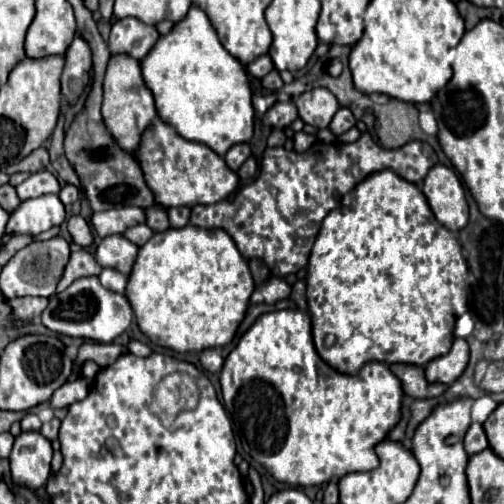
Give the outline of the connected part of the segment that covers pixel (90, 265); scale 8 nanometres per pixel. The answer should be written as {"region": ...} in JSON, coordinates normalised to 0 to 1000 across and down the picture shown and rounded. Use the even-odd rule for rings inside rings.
{"region":[[[157,496],[157,500],[145,500],[141,512],[137,512],[137,524],[125,540],[125,552],[117,556],[117,567],[113,567],[113,579],[125,579],[133,567],[141,567],[153,552],[165,552],[165,548],[196,548],[200,544],[200,528],[192,524],[192,516],[173,500],[173,496]]]}

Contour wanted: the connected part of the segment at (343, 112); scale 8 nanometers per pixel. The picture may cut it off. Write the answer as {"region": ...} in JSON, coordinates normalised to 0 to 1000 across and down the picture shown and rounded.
{"region":[[[673,214],[669,226],[661,230],[657,246],[653,246],[653,258],[665,266],[665,270],[677,270],[681,262],[688,262],[692,254],[700,254],[708,246],[708,234],[700,230],[700,222],[692,214]]]}

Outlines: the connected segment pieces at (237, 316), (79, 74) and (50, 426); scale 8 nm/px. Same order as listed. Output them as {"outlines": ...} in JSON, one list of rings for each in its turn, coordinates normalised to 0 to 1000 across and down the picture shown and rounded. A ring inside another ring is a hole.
{"outlines":[[[[371,444],[363,452],[331,452],[331,460],[308,460],[284,488],[276,488],[248,587],[268,619],[280,659],[304,683],[347,698],[399,698],[403,690],[446,687],[462,675],[470,647],[486,627],[502,571],[506,563],[494,528],[450,460],[438,452],[411,456]]],[[[149,67],[141,91],[129,103],[129,135],[121,151],[121,183],[133,202],[153,198],[177,167],[181,95],[161,67]]],[[[105,829],[101,837],[89,837],[85,841],[85,849],[81,849],[81,861],[93,869],[93,873],[113,873],[113,861],[117,861],[117,841],[121,841],[121,833],[117,829]]]]}

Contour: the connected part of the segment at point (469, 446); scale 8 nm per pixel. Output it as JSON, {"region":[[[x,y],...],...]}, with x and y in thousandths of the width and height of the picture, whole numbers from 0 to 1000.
{"region":[[[938,837],[935,849],[931,849],[927,861],[923,861],[923,893],[927,893],[927,901],[935,905],[935,901],[946,901],[946,897],[954,897],[954,893],[962,893],[962,889],[970,889],[962,853],[958,853],[958,845],[954,845],[950,837]]]}

